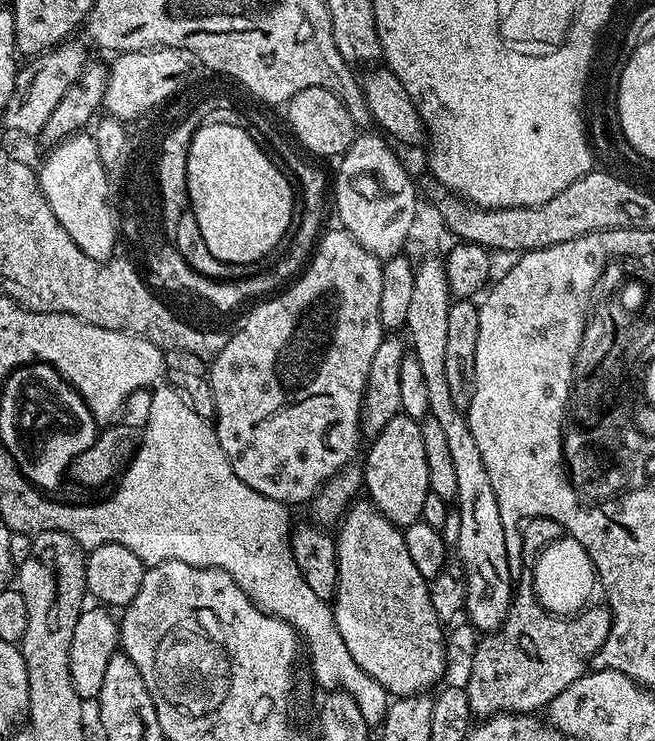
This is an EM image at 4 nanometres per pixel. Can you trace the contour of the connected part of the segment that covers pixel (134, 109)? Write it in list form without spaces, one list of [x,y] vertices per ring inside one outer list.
[[[144,49],[119,53],[113,60],[115,61],[111,61],[109,67],[104,108],[111,117],[123,122],[151,115],[153,104],[174,90],[178,78],[183,75],[184,67],[186,67],[184,51],[180,51],[180,54],[176,52],[155,54],[152,49]]]

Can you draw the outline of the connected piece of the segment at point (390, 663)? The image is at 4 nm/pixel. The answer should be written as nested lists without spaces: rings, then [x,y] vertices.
[[[360,498],[340,521],[334,539],[338,586],[332,613],[354,662],[358,662],[358,666],[362,666],[362,670],[366,670],[366,674],[370,674],[370,678],[377,680],[393,697],[419,696],[435,689],[444,678],[446,628],[431,604],[429,581],[424,580],[410,558],[403,531],[390,523],[375,504]]]

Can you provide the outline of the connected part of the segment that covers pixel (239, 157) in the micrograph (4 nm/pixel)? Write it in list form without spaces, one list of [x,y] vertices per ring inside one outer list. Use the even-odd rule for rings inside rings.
[[[205,122],[201,125],[190,142],[186,162],[190,211],[198,218],[198,230],[202,230],[202,238],[206,238],[206,246],[210,246],[210,254],[214,254],[214,258],[231,264],[252,263],[274,250],[279,239],[286,234],[294,215],[294,188],[281,165],[256,145],[257,137],[247,127],[214,123]]]

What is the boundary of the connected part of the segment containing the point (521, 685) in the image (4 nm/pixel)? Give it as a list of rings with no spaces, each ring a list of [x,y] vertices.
[[[531,583],[515,589],[508,616],[497,632],[489,632],[479,641],[474,654],[467,687],[476,718],[505,714],[536,714],[570,682],[589,671],[594,654],[610,634],[612,613],[607,607],[589,607],[567,618],[549,613],[539,604]]]

